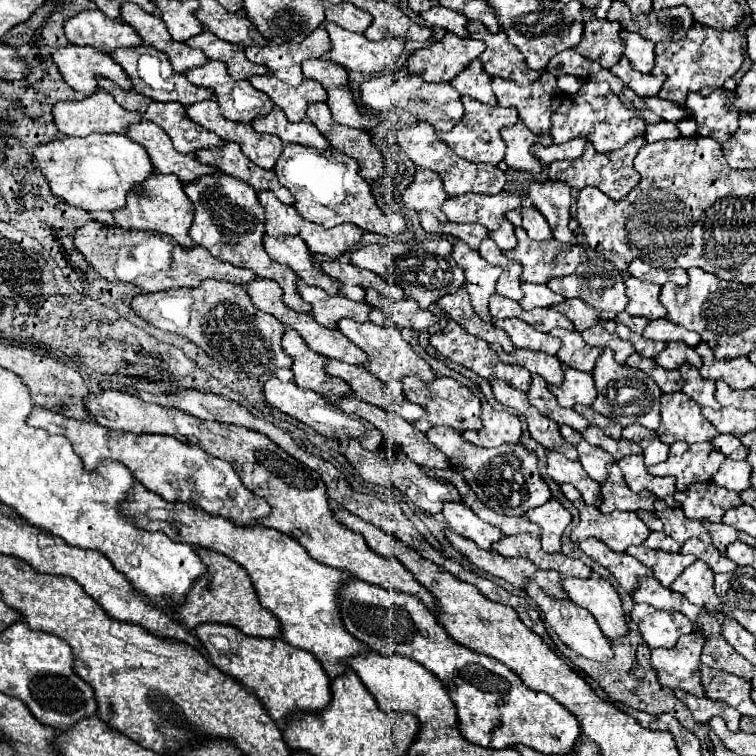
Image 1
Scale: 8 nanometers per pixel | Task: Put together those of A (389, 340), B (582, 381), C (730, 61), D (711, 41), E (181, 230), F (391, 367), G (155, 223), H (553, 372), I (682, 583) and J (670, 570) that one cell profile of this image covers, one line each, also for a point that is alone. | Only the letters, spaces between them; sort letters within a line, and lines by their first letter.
A F
B
C D
E G
H
I
J

